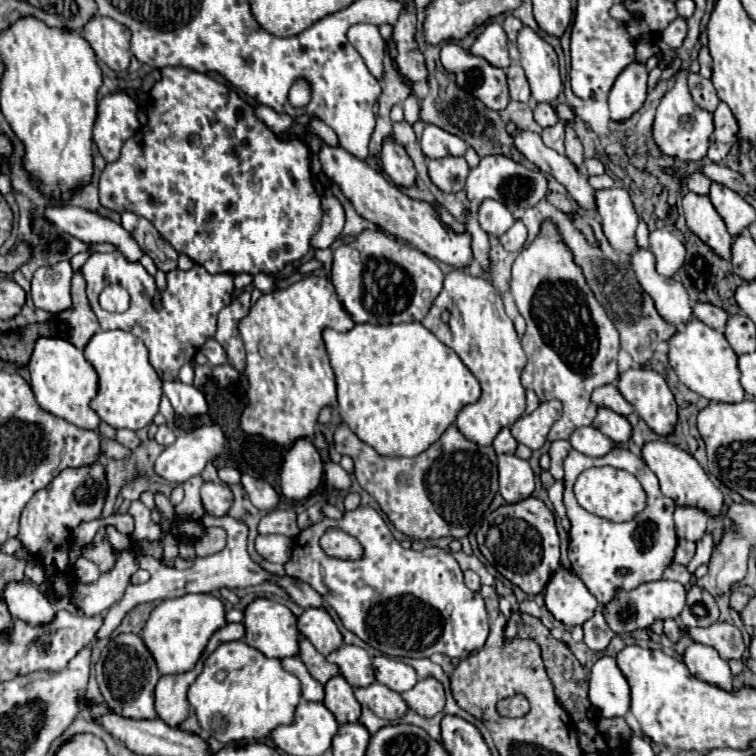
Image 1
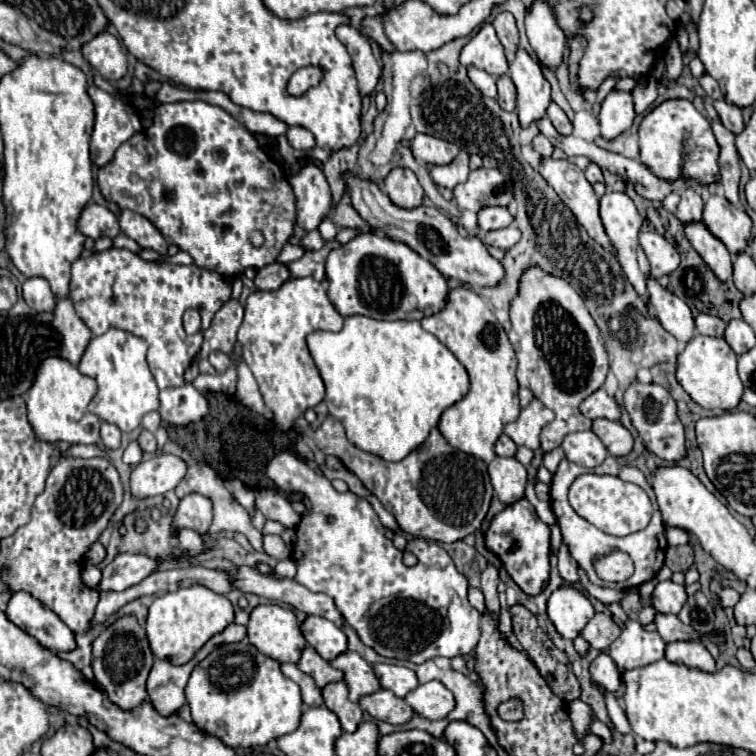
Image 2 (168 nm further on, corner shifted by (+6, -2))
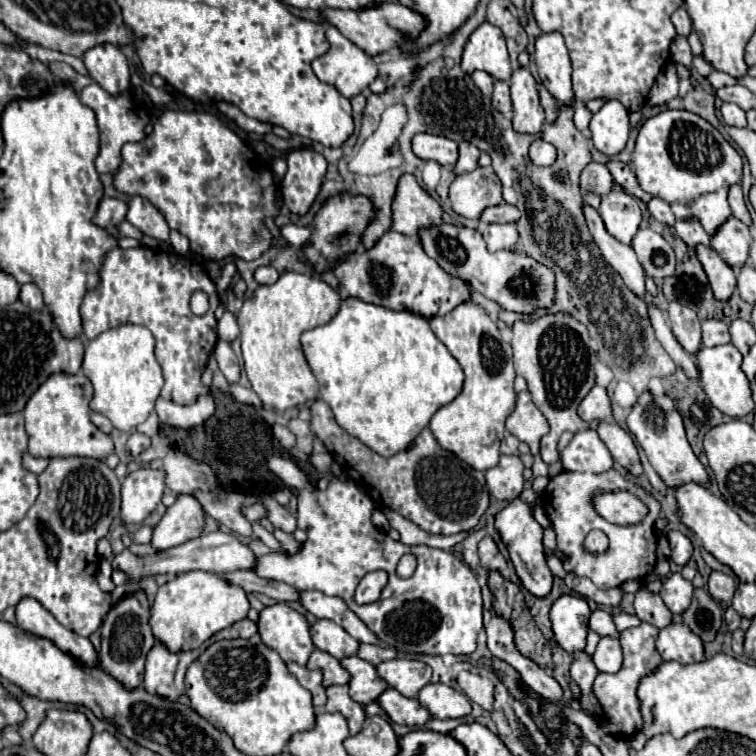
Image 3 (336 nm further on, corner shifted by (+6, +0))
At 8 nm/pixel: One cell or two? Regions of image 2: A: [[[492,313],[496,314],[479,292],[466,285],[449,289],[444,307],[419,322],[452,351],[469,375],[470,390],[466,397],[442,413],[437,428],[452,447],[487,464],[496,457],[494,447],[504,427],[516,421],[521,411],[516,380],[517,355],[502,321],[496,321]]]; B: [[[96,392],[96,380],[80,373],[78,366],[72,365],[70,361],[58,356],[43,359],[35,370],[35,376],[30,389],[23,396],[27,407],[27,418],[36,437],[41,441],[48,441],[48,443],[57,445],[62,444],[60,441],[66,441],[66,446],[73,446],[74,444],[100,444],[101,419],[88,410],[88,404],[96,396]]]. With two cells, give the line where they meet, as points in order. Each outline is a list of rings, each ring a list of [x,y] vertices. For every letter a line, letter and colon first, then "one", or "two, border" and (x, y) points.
A: one
B: one

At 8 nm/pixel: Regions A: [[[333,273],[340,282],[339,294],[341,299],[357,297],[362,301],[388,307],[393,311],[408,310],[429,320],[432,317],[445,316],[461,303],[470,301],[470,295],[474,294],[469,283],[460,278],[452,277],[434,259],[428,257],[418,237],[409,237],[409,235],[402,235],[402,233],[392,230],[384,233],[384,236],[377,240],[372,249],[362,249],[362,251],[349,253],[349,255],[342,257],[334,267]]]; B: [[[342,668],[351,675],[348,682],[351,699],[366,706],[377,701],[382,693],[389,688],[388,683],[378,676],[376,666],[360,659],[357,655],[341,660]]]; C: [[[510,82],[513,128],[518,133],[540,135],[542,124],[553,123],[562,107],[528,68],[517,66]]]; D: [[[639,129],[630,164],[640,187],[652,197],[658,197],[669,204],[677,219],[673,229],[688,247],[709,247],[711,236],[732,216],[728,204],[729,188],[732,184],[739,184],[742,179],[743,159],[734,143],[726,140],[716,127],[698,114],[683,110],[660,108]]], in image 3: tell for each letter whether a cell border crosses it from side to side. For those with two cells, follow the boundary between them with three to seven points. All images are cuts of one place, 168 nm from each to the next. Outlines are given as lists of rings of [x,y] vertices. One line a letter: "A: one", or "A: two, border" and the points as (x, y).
A: one
B: one
C: two, border (539, 82), (537, 85), (538, 100), (543, 110), (545, 121)
D: two, border (677, 220), (695, 219), (711, 235)

